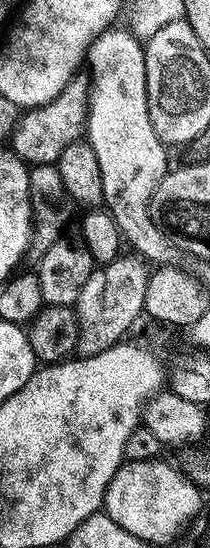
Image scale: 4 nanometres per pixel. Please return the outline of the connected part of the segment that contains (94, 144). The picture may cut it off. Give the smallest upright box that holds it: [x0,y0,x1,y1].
[87,29,175,261]

